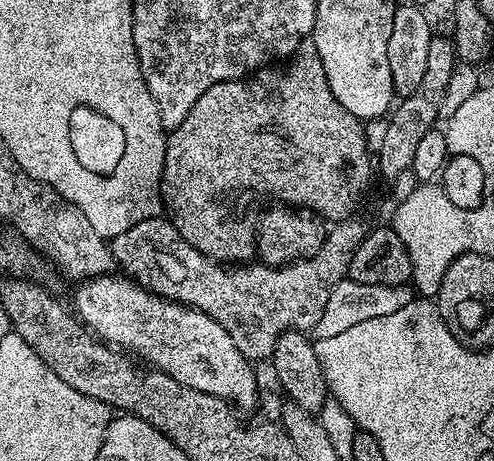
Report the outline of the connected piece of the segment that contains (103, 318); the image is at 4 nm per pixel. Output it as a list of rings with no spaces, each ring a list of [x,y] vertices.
[[[122,275],[91,277],[83,280],[75,289],[78,290],[74,293],[73,312],[87,330],[93,331],[101,340],[119,350],[129,351],[131,354],[139,353],[144,360],[151,361],[146,363],[153,366],[157,372],[166,373],[184,387],[192,387],[196,391],[222,397],[237,406],[239,410],[250,409],[257,403],[258,381],[254,378],[255,366],[247,361],[246,356],[236,347],[232,335],[228,335],[228,331],[224,331],[224,327],[216,323],[216,319],[188,305],[179,305],[157,297]]]

